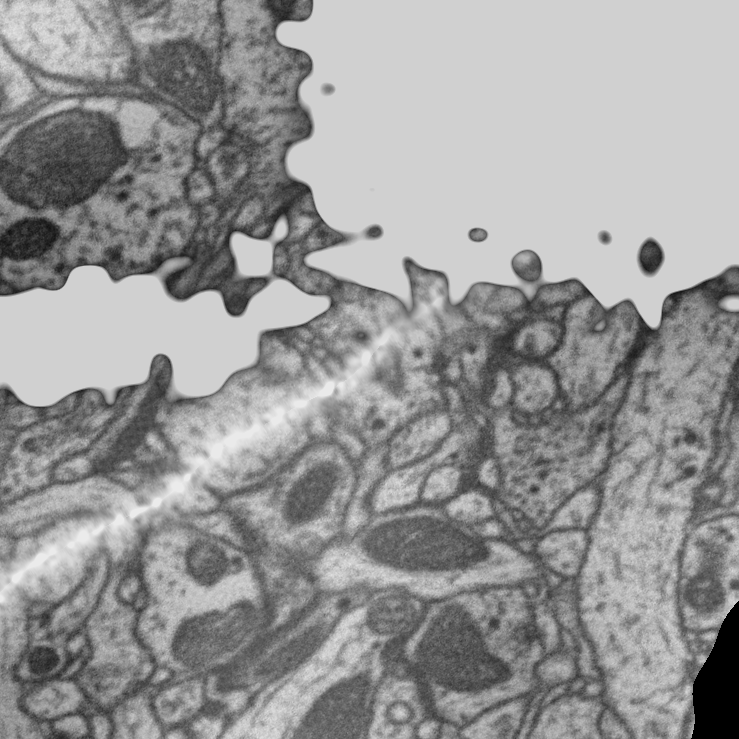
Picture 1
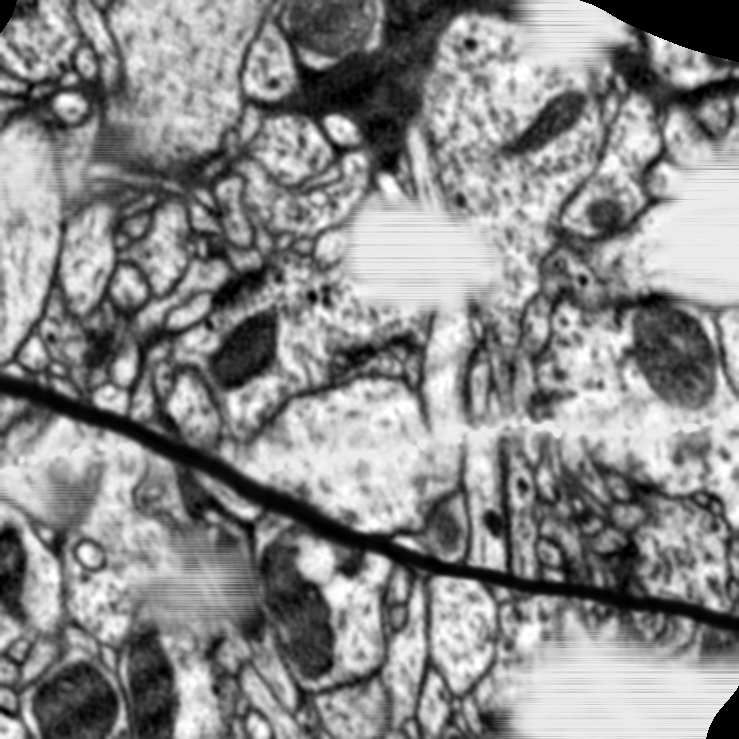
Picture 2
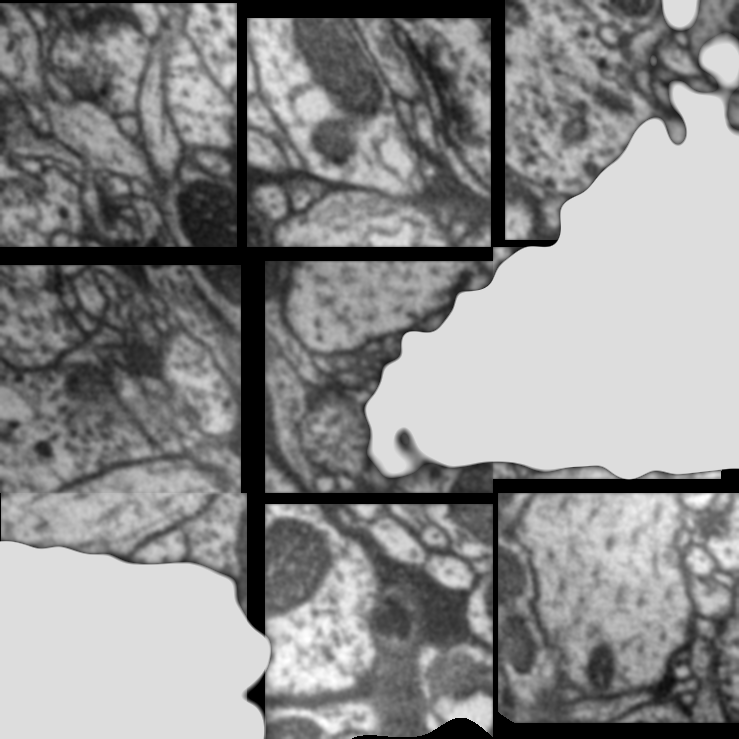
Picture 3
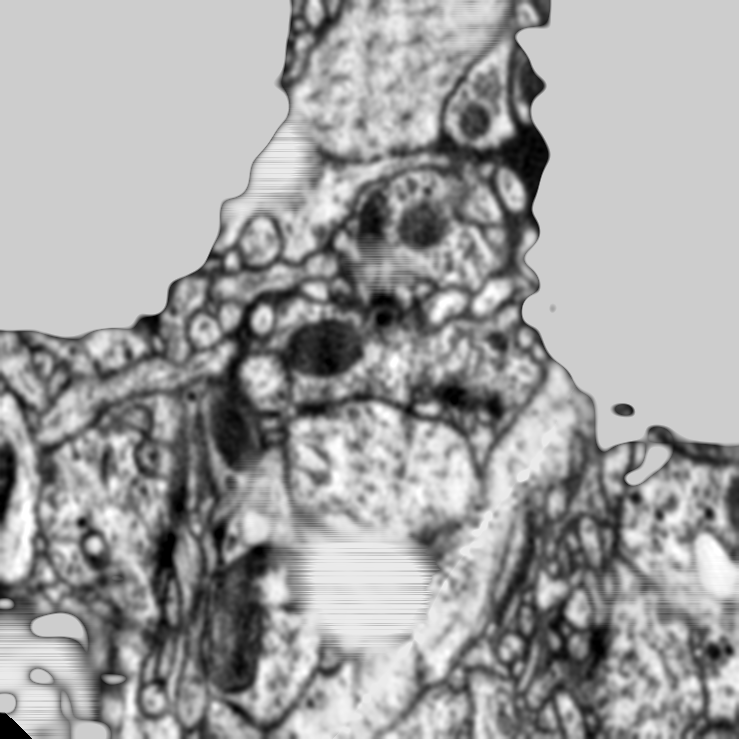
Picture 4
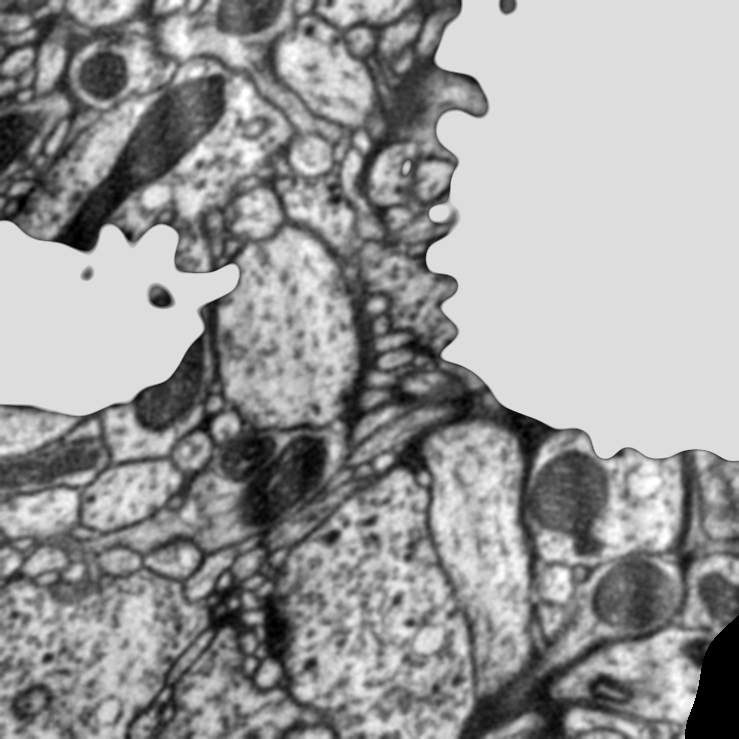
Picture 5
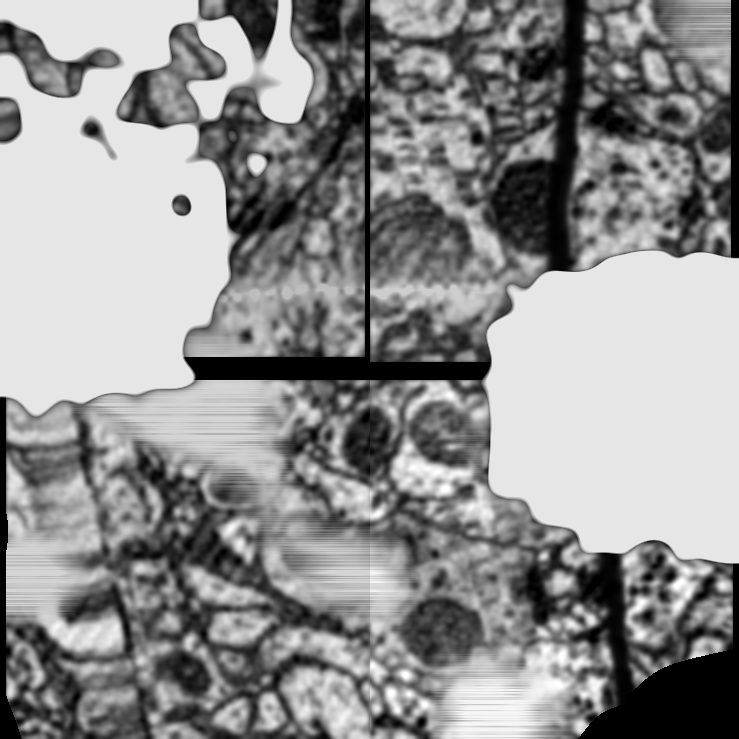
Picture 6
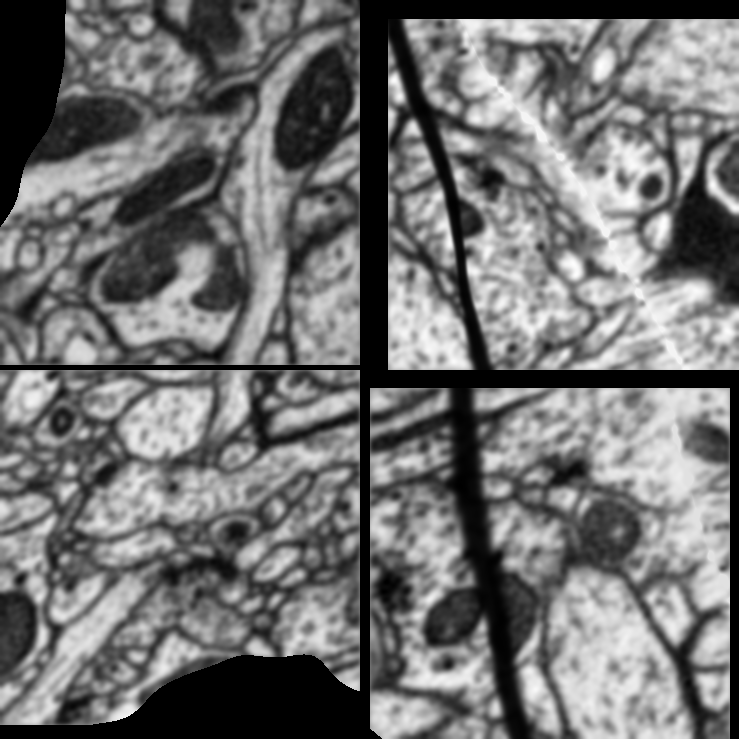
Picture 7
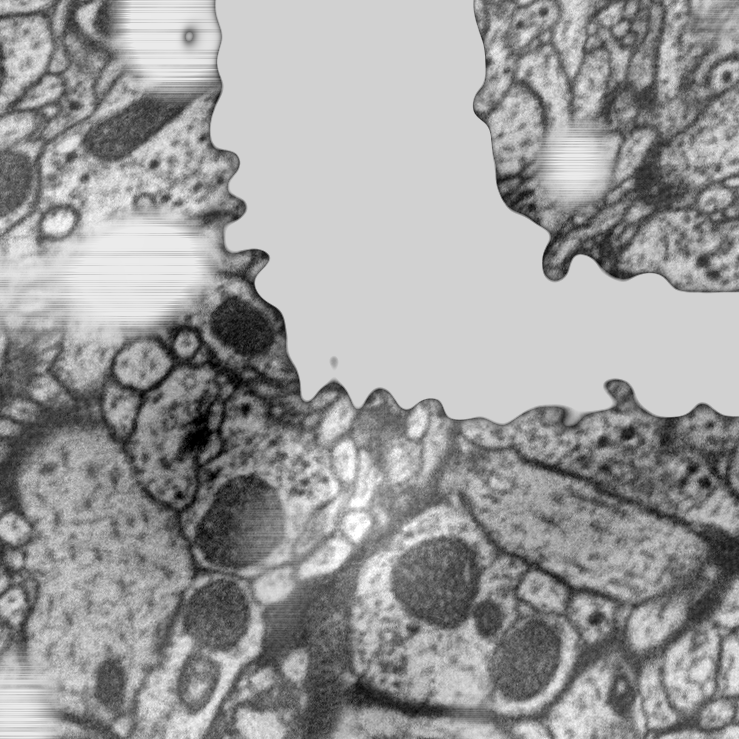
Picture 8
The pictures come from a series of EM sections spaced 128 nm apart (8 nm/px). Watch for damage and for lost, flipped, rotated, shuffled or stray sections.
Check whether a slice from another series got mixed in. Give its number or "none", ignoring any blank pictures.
6

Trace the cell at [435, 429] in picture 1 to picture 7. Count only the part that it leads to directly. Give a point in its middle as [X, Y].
[424, 160]

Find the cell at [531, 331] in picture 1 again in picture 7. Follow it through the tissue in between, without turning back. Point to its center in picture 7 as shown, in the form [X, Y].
[527, 64]

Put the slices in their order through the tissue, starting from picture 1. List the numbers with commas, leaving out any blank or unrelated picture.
1, 7, 2, 4, 3, 8, 5

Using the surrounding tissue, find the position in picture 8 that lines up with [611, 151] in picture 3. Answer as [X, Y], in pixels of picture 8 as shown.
[124, 181]

